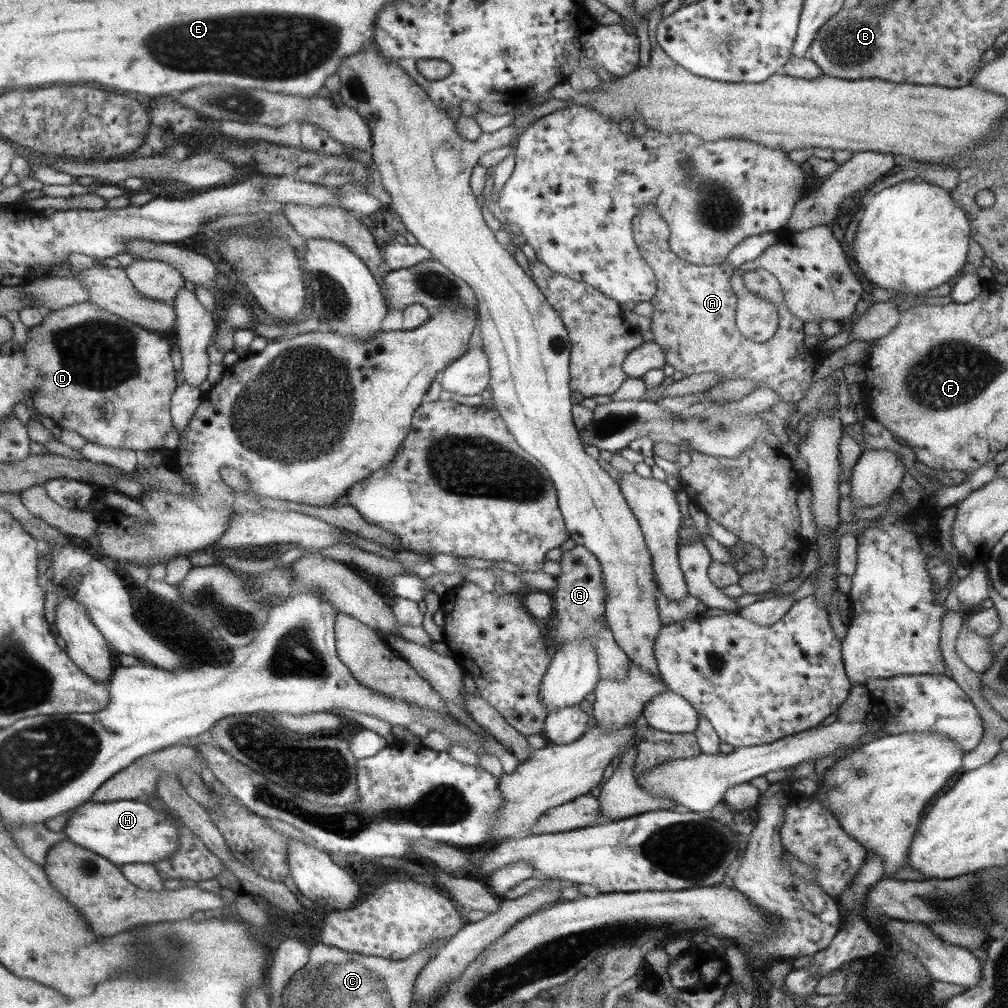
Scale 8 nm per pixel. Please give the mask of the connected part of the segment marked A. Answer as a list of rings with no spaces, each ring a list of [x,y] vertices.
[[[654,204],[642,206],[638,210],[638,214],[632,218],[632,228],[638,250],[644,260],[648,262],[650,268],[654,270],[657,278],[657,293],[650,300],[650,303],[654,305],[651,331],[654,335],[653,341],[664,349],[664,355],[666,355],[665,364],[674,367],[674,369],[684,373],[686,376],[717,372],[721,376],[721,382],[718,383],[717,388],[727,380],[751,379],[756,383],[755,390],[764,387],[774,390],[780,396],[781,400],[779,402],[798,403],[803,400],[808,388],[810,388],[812,377],[824,356],[822,356],[818,345],[812,350],[806,348],[806,344],[804,344],[806,338],[805,323],[788,310],[788,306],[784,304],[784,298],[782,298],[783,290],[778,288],[774,292],[776,300],[772,300],[778,310],[779,324],[777,325],[777,331],[770,341],[754,342],[754,340],[746,338],[738,330],[735,323],[738,297],[730,284],[730,279],[732,279],[735,271],[734,266],[730,266],[728,262],[720,263],[719,265],[702,266],[682,260],[670,249],[669,226],[666,224],[666,220],[660,216],[660,212],[658,212],[658,208]]]

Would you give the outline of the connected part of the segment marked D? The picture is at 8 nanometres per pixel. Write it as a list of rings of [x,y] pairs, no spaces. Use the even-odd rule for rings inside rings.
[[[84,301],[72,305],[65,306],[63,309],[52,311],[44,318],[40,325],[28,328],[29,340],[24,347],[24,354],[29,368],[37,370],[41,375],[41,382],[36,386],[34,406],[37,411],[52,418],[62,430],[76,431],[81,437],[84,437],[88,442],[95,442],[100,446],[110,448],[130,448],[130,450],[145,450],[159,452],[164,449],[164,438],[166,434],[173,429],[173,422],[170,414],[171,397],[176,391],[178,384],[175,380],[177,371],[174,369],[172,362],[172,346],[160,337],[158,333],[150,331],[139,324],[126,320],[121,316],[112,314],[107,310],[102,309],[92,301]]]

